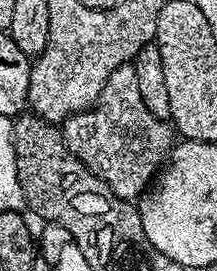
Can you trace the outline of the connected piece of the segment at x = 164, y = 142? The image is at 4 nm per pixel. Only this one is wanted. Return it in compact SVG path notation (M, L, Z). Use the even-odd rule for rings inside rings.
M123 63L118 69L114 69L114 73L110 73L94 107L68 116L62 124L62 138L68 152L89 173L97 175L113 195L129 201L139 200L164 166L174 146L172 135L174 136L174 128L171 122L154 117L154 113L150 113L150 109L146 109L146 104L142 102L142 93L138 93L138 77L134 77L131 63Z

